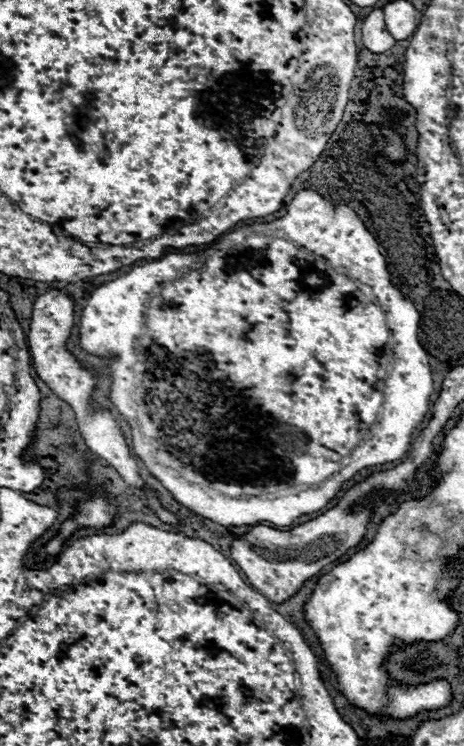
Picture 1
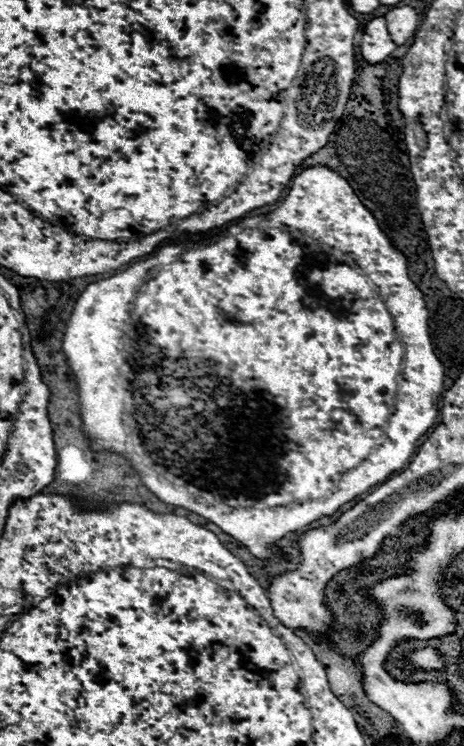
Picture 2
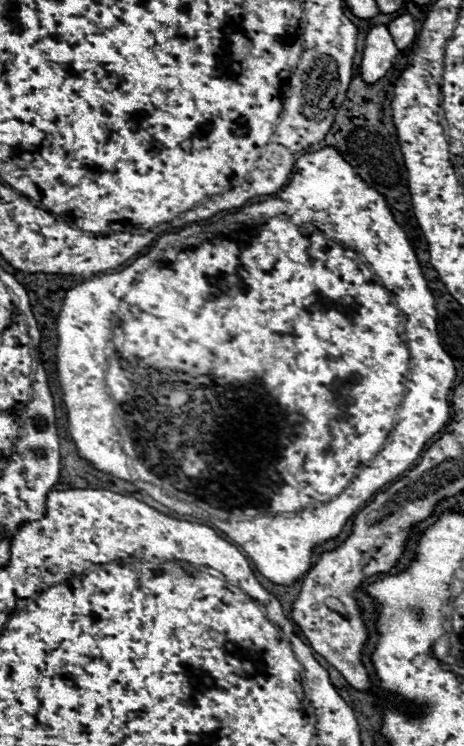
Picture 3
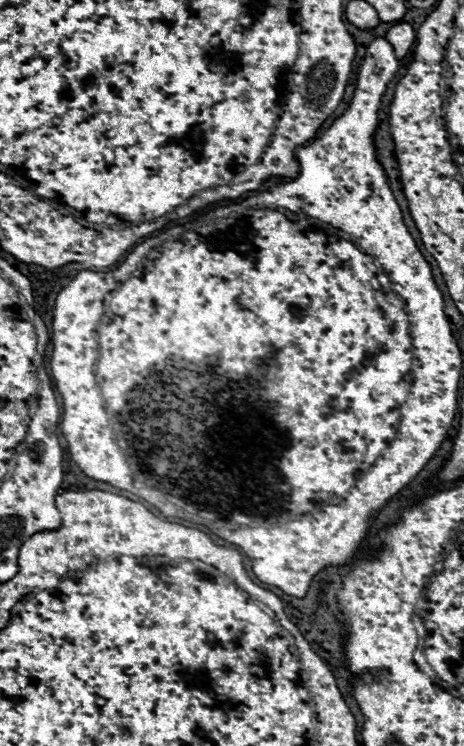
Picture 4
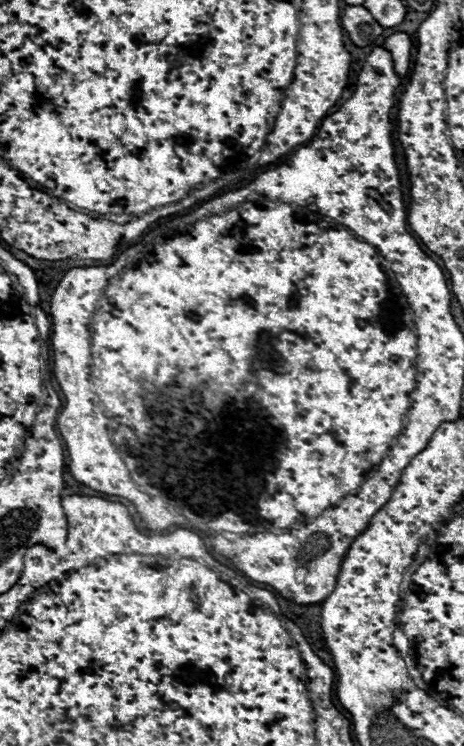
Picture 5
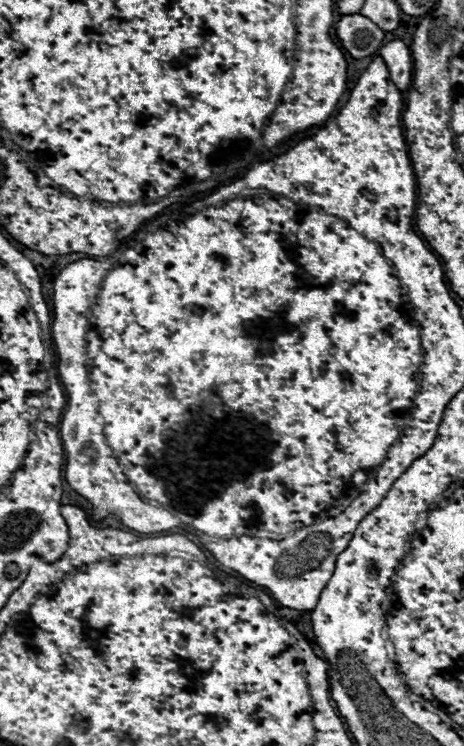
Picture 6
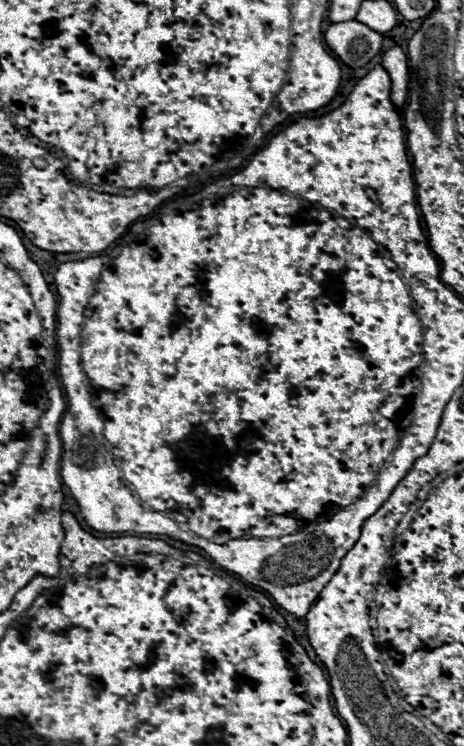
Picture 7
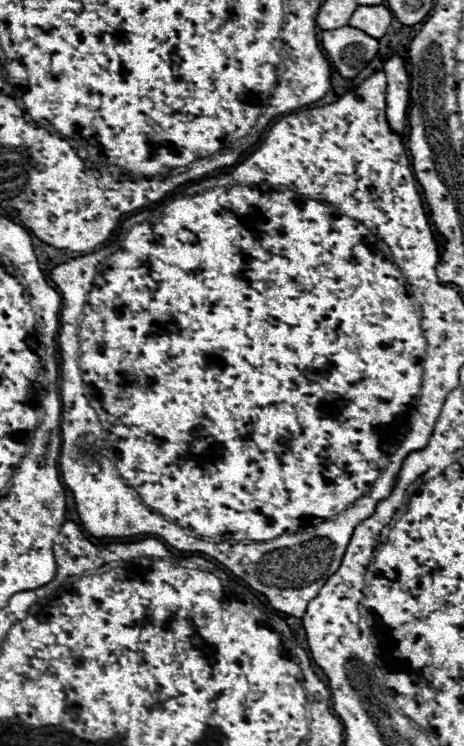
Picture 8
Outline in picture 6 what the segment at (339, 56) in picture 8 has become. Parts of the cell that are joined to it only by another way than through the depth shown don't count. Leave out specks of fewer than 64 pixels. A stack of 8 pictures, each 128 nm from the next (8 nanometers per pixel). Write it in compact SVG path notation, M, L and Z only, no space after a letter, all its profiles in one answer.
M362 14L342 16L334 26L334 34L342 48L356 60L374 54L384 38L384 32L368 18L362 18Z

